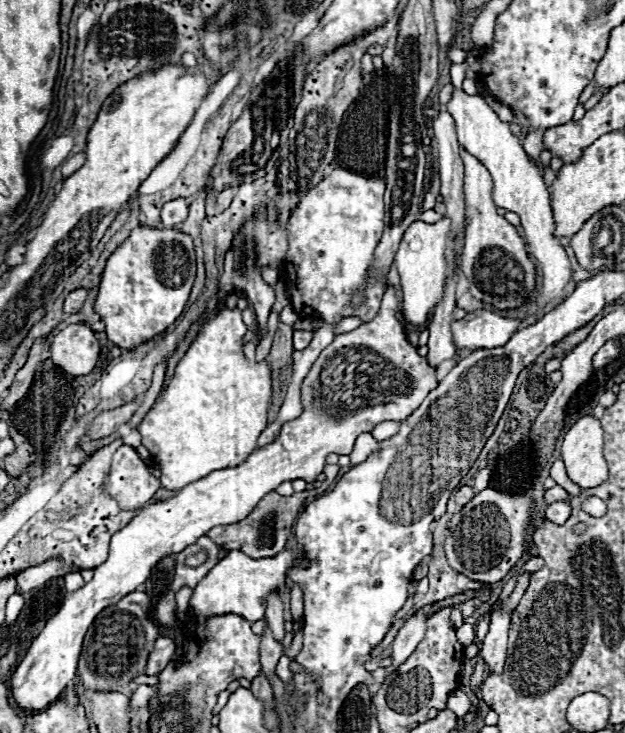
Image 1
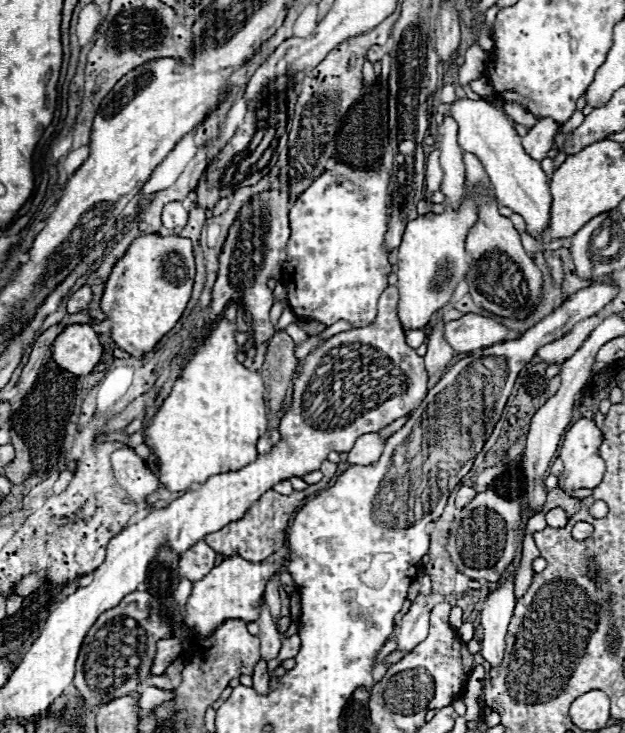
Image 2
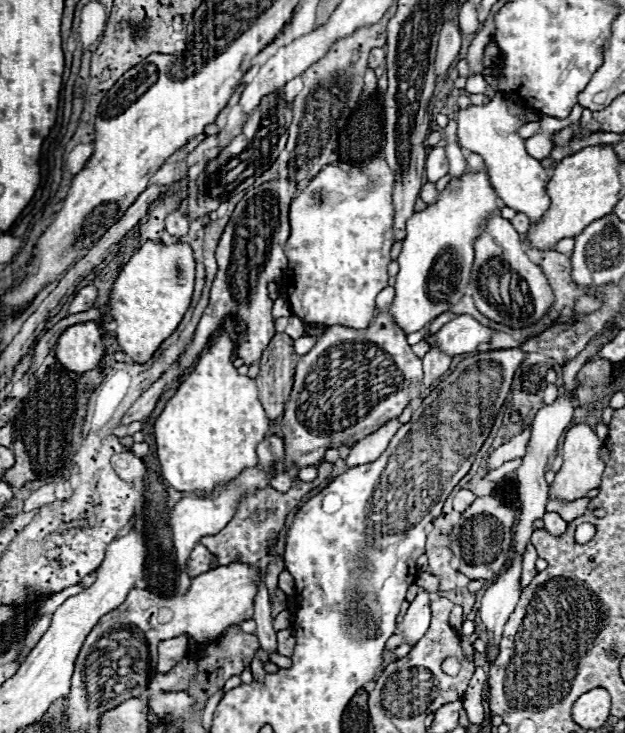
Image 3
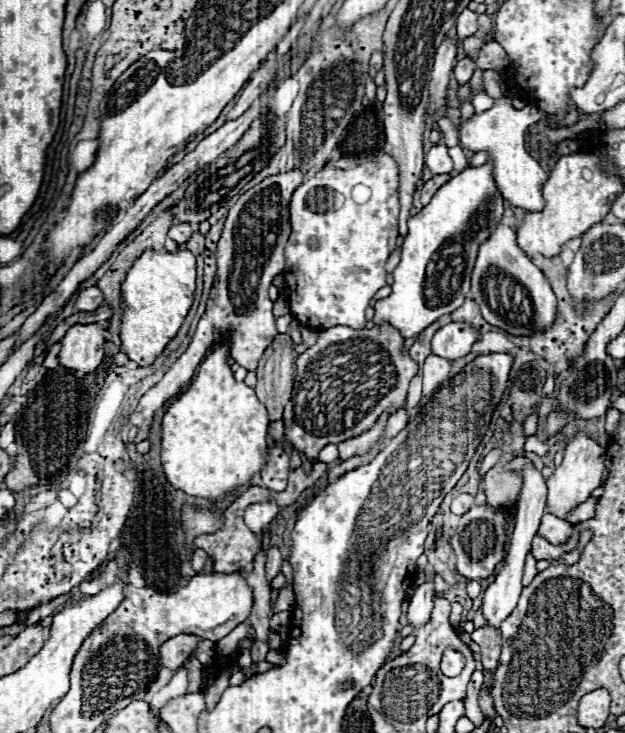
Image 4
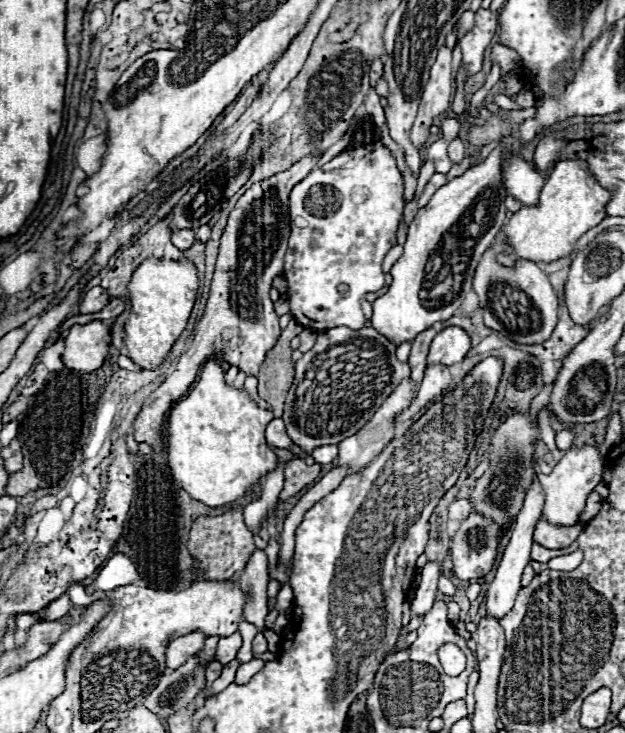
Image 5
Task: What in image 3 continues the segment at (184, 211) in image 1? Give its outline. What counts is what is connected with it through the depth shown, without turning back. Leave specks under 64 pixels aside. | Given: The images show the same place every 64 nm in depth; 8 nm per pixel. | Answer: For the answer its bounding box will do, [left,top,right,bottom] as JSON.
[164,208,188,238]

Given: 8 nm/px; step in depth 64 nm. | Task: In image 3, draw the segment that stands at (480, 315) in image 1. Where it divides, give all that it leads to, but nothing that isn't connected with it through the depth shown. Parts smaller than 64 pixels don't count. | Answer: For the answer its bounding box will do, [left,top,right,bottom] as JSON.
[428,316,498,356]

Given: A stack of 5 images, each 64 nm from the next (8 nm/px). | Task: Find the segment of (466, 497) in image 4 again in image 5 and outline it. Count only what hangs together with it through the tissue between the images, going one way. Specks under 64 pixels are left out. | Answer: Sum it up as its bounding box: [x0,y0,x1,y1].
[450,498,472,520]

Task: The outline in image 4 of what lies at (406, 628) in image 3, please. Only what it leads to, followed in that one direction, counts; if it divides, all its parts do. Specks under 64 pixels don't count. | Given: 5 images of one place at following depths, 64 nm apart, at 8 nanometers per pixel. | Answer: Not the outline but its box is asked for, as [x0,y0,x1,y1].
[408,572,434,630]

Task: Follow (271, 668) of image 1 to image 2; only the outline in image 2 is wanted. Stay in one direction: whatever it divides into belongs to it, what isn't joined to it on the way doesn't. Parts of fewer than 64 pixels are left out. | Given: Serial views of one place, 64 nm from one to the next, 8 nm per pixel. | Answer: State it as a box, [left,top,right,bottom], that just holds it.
[256,604,282,662]

